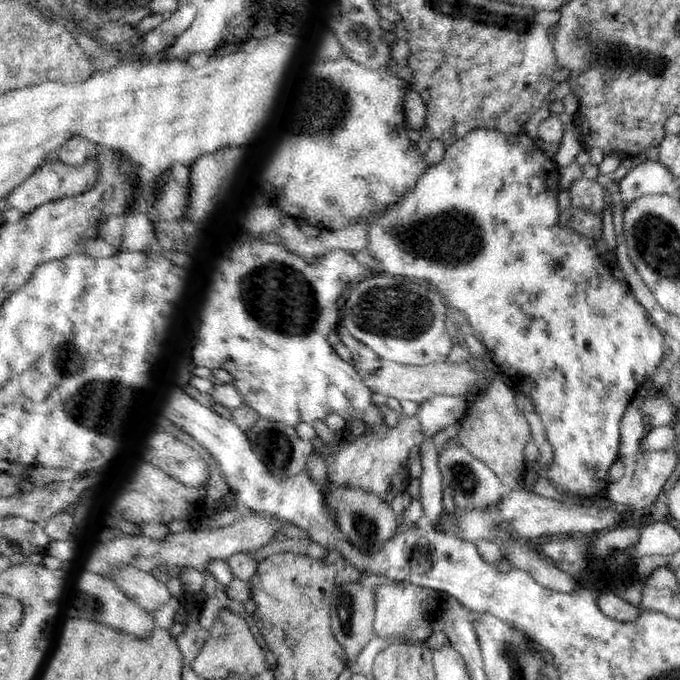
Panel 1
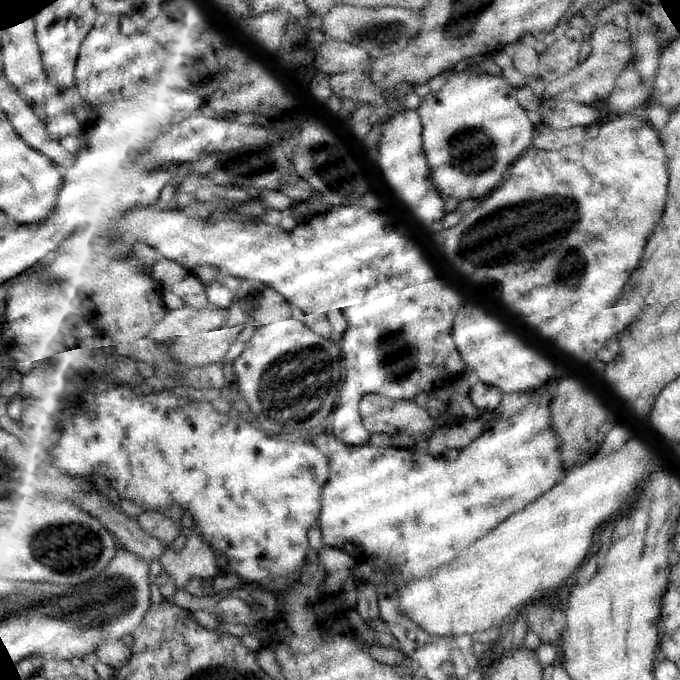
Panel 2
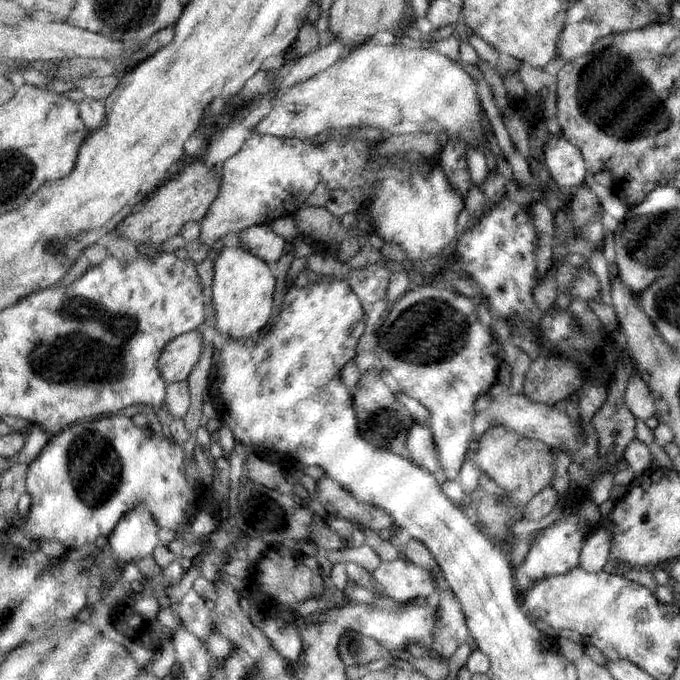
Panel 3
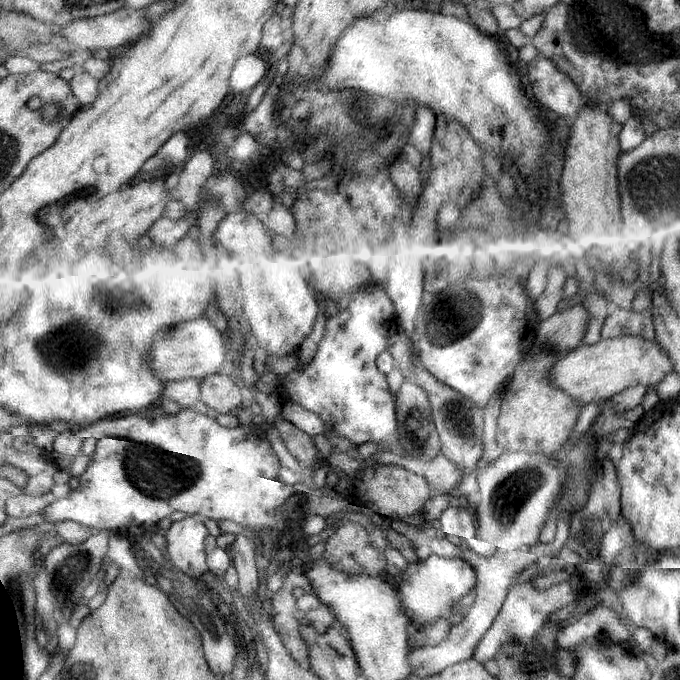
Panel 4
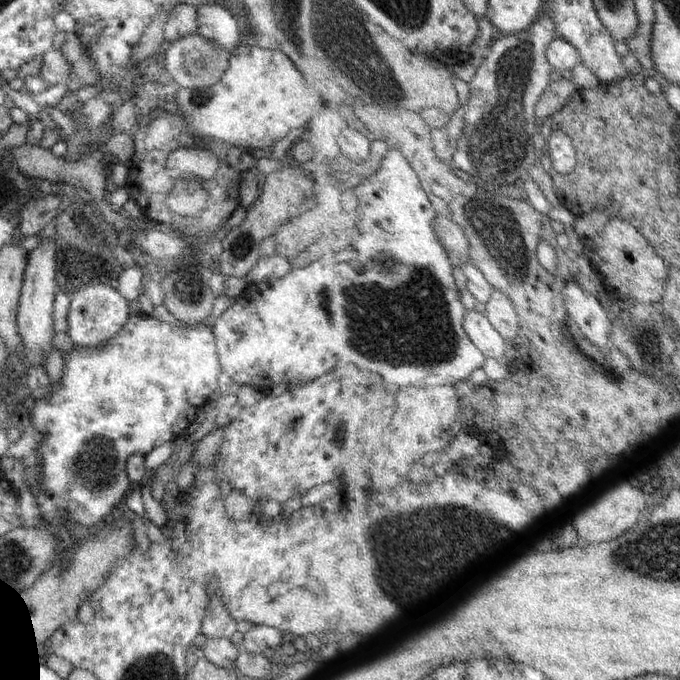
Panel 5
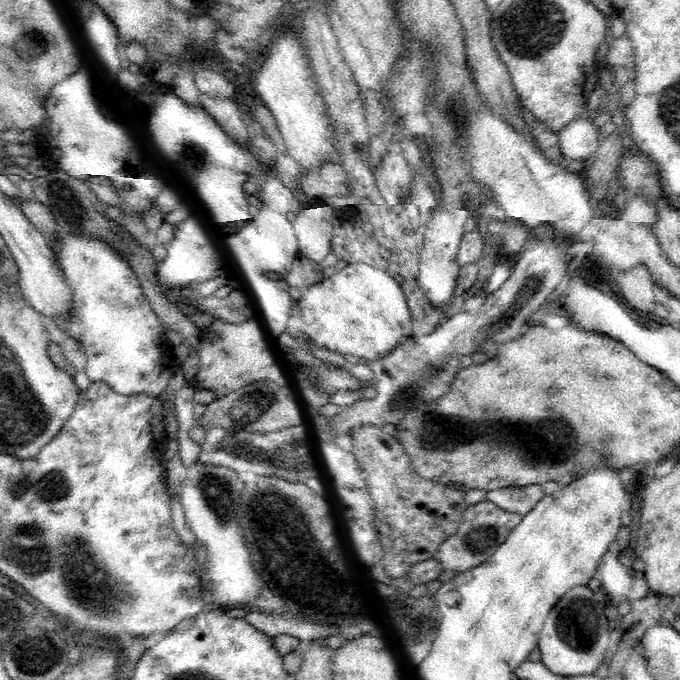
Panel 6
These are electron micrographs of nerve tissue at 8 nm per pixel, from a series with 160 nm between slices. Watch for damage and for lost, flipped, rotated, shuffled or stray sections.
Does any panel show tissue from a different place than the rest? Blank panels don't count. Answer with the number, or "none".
5

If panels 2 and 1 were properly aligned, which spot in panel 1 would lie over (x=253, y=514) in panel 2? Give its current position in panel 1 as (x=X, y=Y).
(x=489, y=215)

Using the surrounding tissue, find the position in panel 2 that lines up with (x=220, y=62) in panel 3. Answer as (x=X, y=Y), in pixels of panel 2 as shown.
(x=617, y=544)

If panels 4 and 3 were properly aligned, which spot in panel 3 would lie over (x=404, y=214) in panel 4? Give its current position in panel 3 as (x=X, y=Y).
(x=413, y=230)

